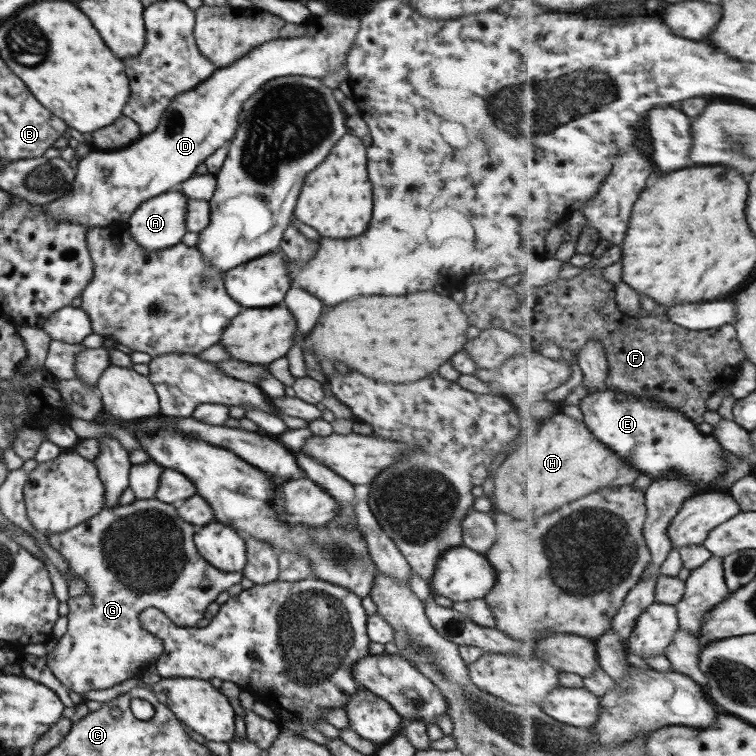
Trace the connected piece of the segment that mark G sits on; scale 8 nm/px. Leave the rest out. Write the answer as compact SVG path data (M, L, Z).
M153 498L135 499L127 505L117 505L109 508L103 507L95 516L88 518L85 522L64 530L62 533L53 533L46 536L51 548L59 552L66 562L67 570L64 572L66 583L69 583L71 579L81 579L81 581L87 584L85 594L81 594L81 596L77 597L69 597L66 601L68 607L66 632L56 639L53 651L45 656L47 668L66 689L84 696L85 692L89 692L89 690L111 688L114 684L119 684L119 682L123 682L123 680L129 680L129 678L138 676L149 662L157 660L157 657L159 657L162 652L162 643L159 638L150 636L148 632L139 625L138 615L143 610L152 607L159 610L170 622L173 622L173 624L177 626L183 628L195 627L197 621L204 618L203 613L210 602L215 601L221 592L227 591L229 587L241 582L241 572L223 572L207 564L206 560L203 560L203 557L196 551L192 539L193 533L192 524L183 522L177 514L175 507Z

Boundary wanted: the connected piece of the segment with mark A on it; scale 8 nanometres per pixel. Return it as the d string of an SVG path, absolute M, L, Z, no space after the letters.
M177 189L158 194L143 201L122 225L128 231L131 240L139 248L148 251L171 248L171 246L180 243L181 238L186 234L185 213L187 201L188 197Z

